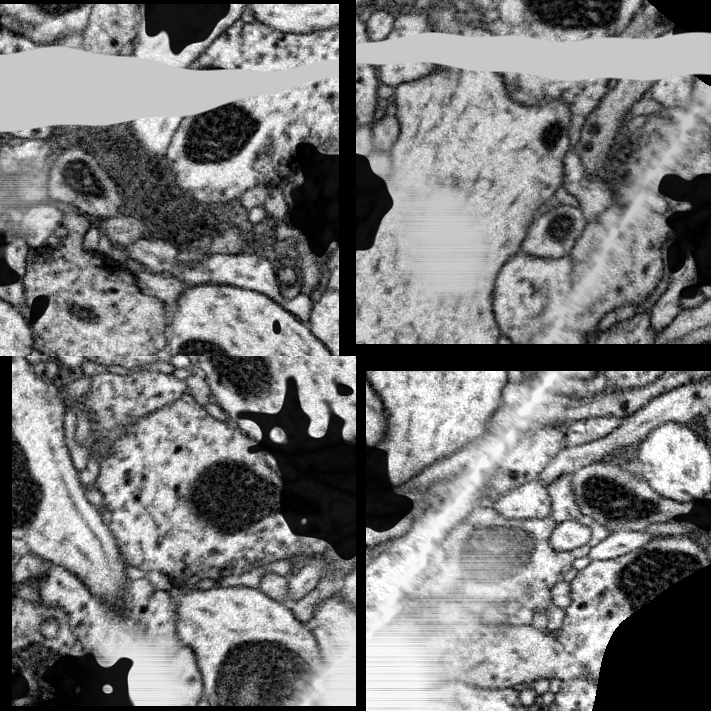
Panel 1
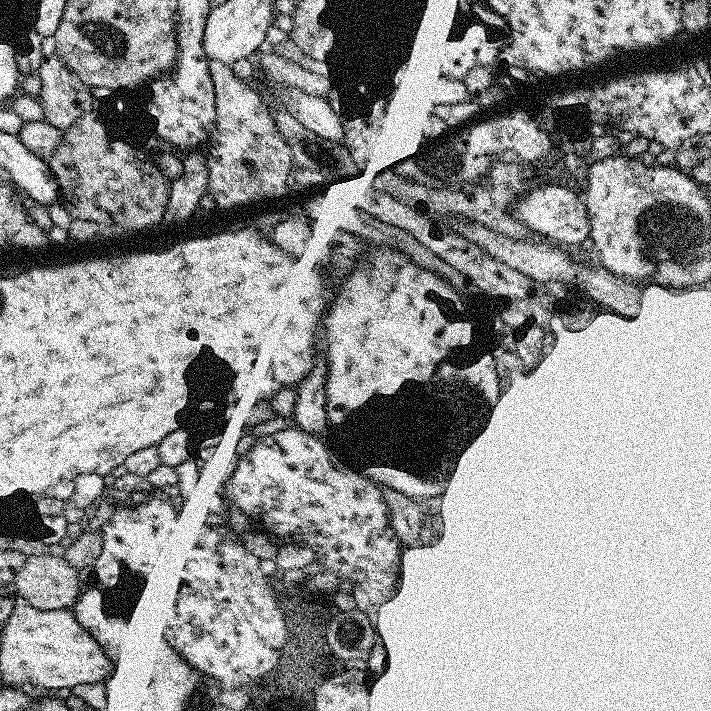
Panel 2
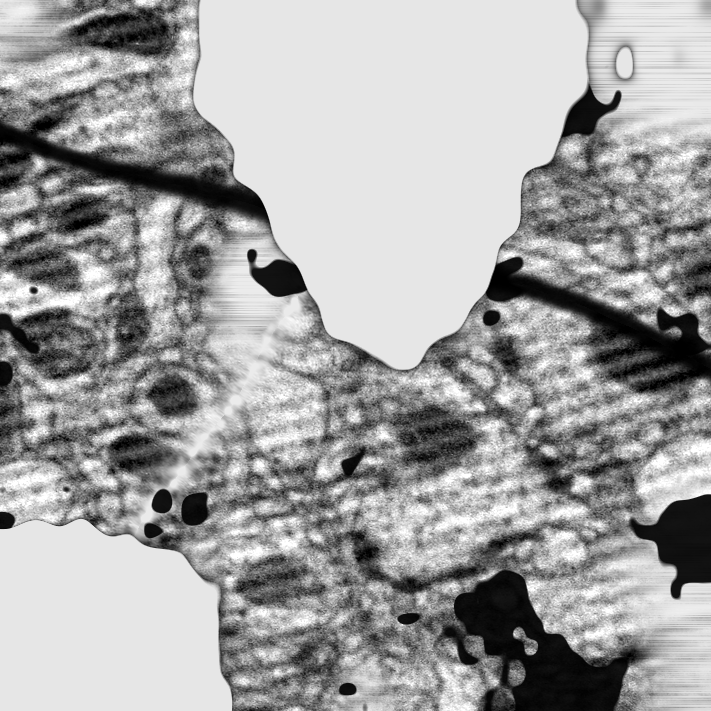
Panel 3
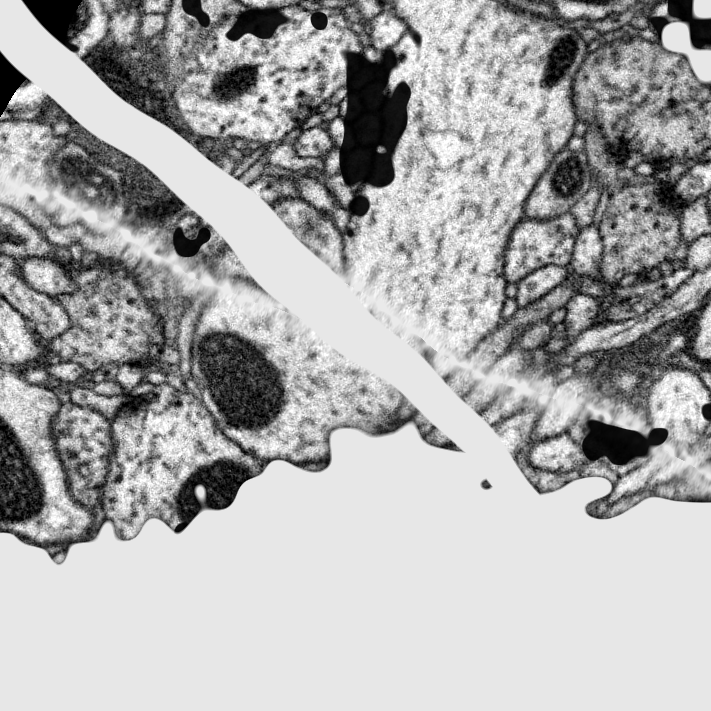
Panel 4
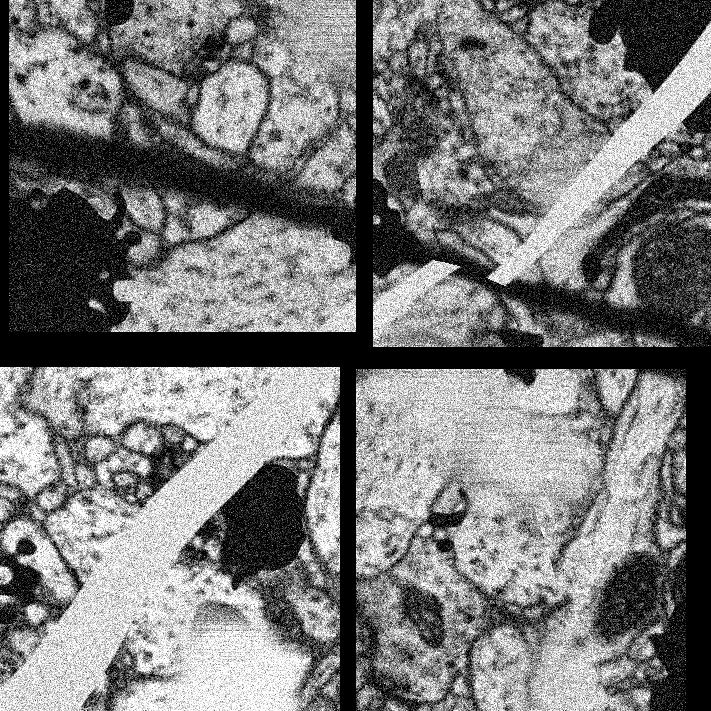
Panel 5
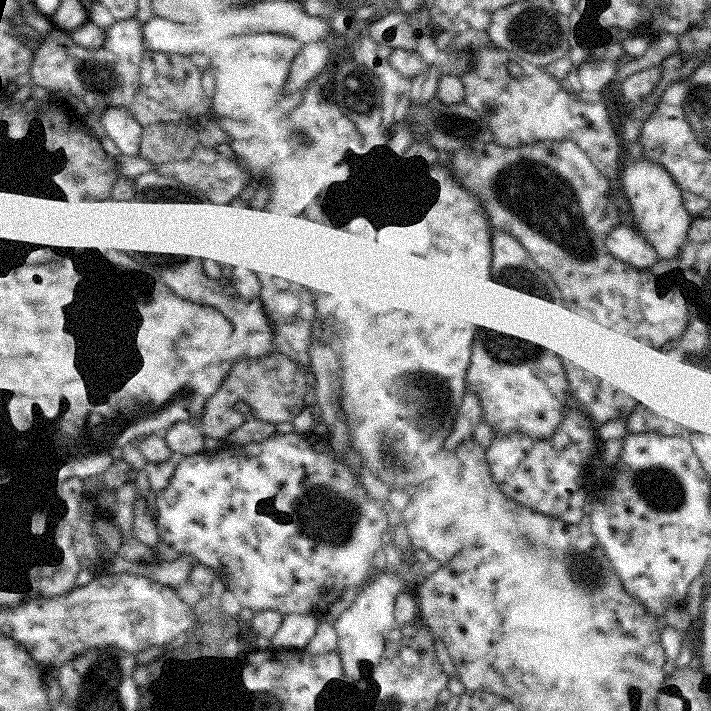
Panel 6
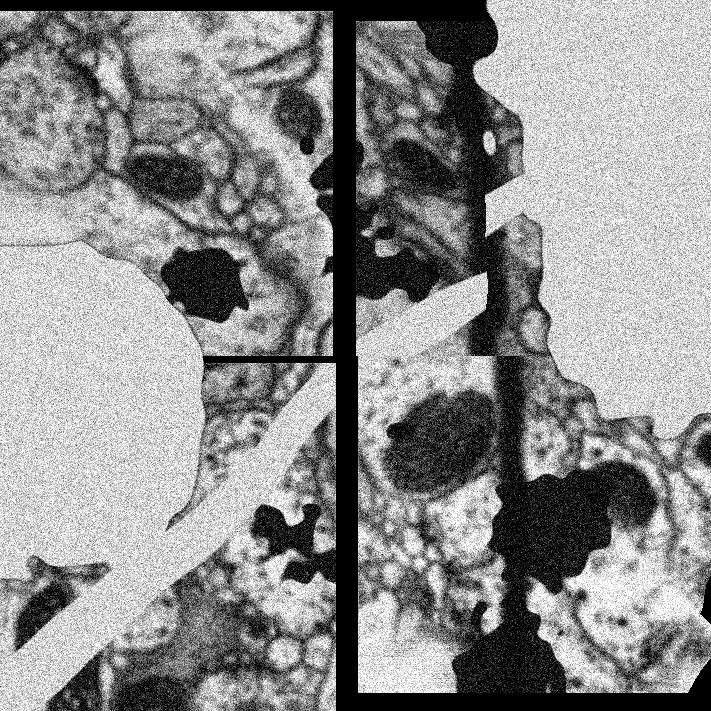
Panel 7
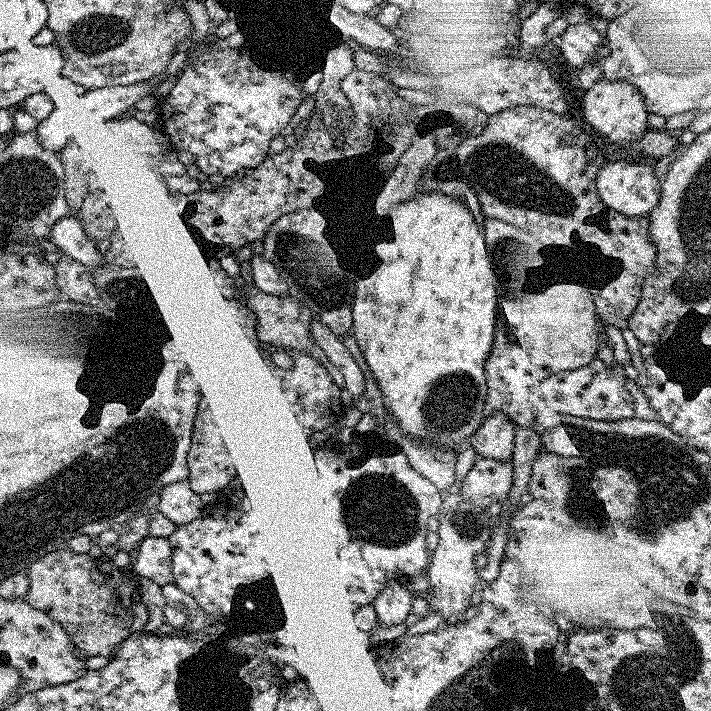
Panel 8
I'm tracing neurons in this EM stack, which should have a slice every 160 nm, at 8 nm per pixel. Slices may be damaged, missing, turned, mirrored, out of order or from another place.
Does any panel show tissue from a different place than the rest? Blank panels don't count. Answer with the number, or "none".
3

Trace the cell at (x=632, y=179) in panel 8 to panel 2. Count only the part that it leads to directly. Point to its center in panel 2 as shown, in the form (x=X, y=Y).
(x=551, y=210)

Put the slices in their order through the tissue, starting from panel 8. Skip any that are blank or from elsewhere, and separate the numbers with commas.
8, 6, 7, 2, 4, 1, 5

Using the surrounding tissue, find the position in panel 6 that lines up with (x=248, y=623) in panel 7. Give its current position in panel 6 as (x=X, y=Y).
(x=256, y=619)

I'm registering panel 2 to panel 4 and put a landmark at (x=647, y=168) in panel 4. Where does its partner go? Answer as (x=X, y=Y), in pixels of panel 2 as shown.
(x=61, y=226)

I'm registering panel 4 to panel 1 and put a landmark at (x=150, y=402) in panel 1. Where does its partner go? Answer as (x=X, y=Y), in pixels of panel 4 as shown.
(x=144, y=408)

